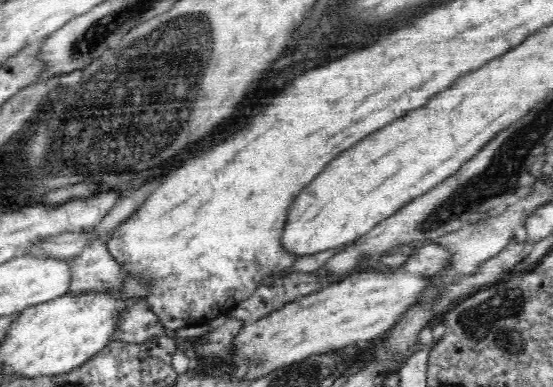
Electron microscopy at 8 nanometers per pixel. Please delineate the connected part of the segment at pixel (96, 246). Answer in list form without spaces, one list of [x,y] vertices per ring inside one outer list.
[[[105,241],[86,244],[72,261],[71,293],[118,293],[122,291],[125,273],[110,255]]]

